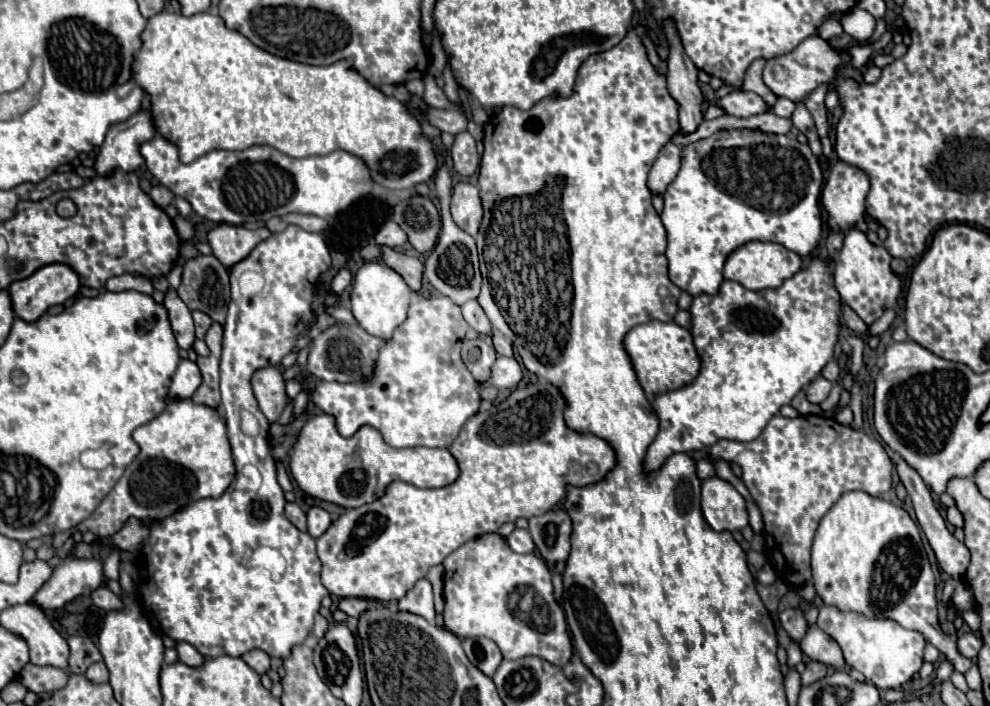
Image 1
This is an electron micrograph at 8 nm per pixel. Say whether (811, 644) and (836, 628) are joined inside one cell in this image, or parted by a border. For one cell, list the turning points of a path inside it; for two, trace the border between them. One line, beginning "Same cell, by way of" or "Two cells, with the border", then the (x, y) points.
Two cells, with the border (816, 624), (826, 635), (832, 637), (840, 645), (848, 669)

